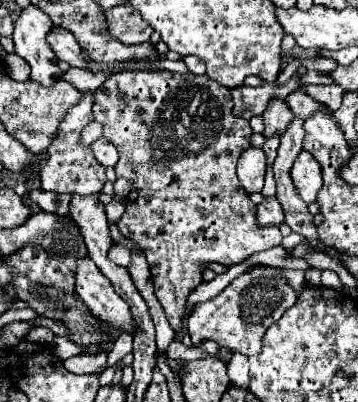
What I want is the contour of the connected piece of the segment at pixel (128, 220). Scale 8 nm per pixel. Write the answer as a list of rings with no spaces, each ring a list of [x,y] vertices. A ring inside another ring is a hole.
[[[161,70],[161,72],[115,72],[95,92],[93,114],[95,114],[95,120],[99,124],[103,124],[105,138],[119,152],[119,162],[115,166],[117,176],[123,176],[123,178],[133,182],[133,190],[129,192],[127,202],[125,202],[125,214],[123,214],[123,218],[119,220],[117,226],[119,226],[119,230],[121,230],[121,234],[125,238],[133,240],[143,250],[143,254],[145,254],[145,258],[149,262],[149,268],[151,268],[151,276],[153,276],[153,284],[155,284],[155,296],[157,296],[159,304],[163,306],[163,312],[165,312],[171,328],[179,330],[181,328],[181,320],[185,316],[187,298],[203,282],[203,270],[211,262],[233,266],[233,264],[239,264],[239,262],[247,260],[255,252],[263,252],[263,250],[269,250],[269,248],[275,248],[275,246],[281,244],[283,236],[281,236],[277,226],[267,226],[267,228],[257,226],[257,222],[255,222],[257,206],[249,200],[249,194],[243,190],[243,186],[241,186],[241,182],[239,182],[239,178],[235,174],[235,166],[237,166],[237,160],[239,160],[241,152],[251,146],[253,130],[251,130],[247,120],[233,116],[233,100],[231,100],[229,88],[223,88],[219,82],[211,80],[205,74],[203,76],[195,76],[191,72],[187,72],[187,74],[177,74],[177,72],[167,72],[167,70]]]

